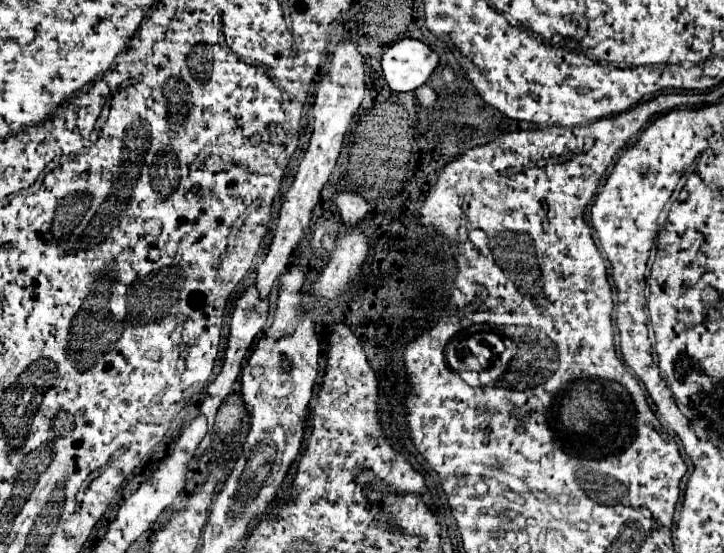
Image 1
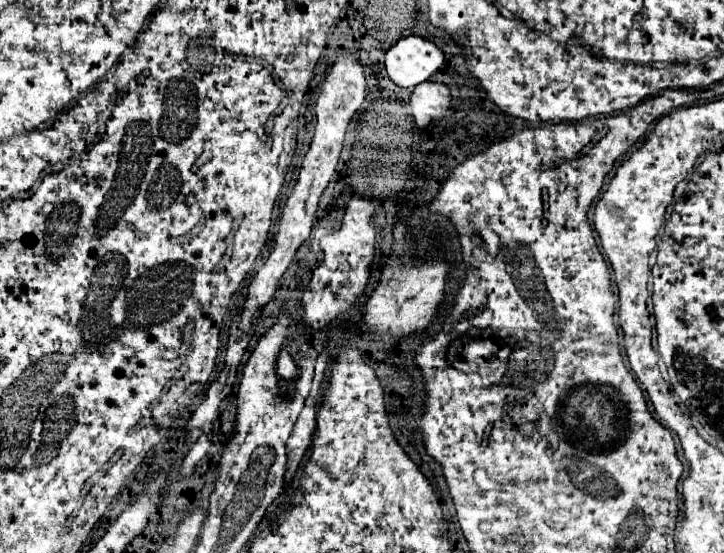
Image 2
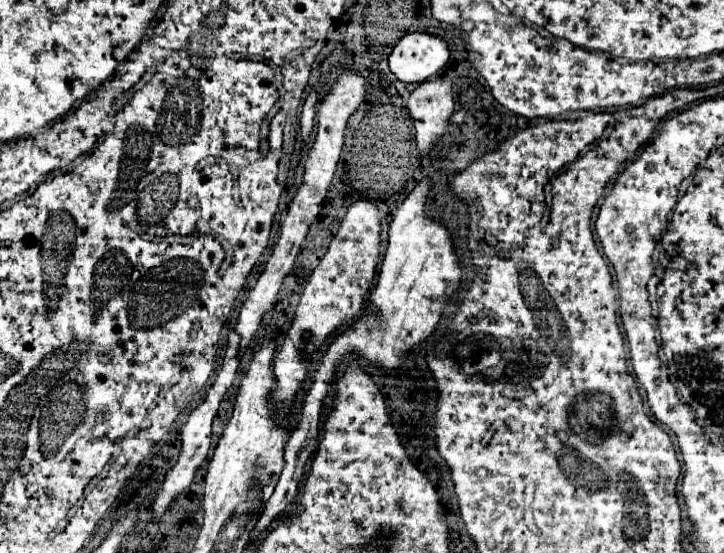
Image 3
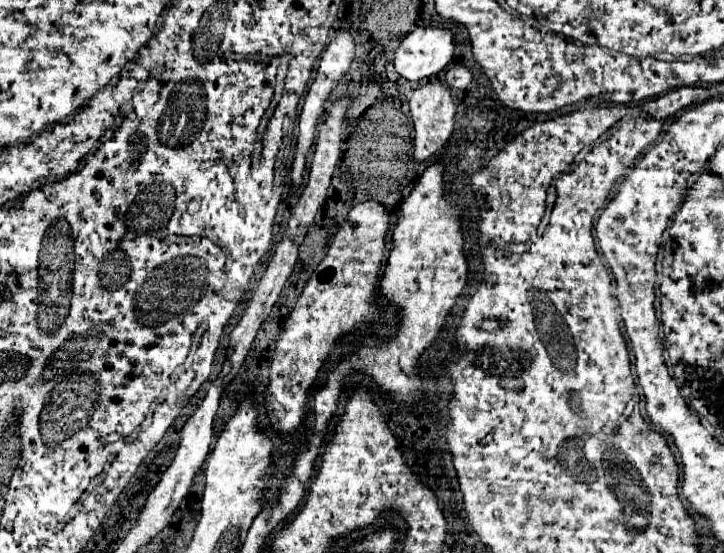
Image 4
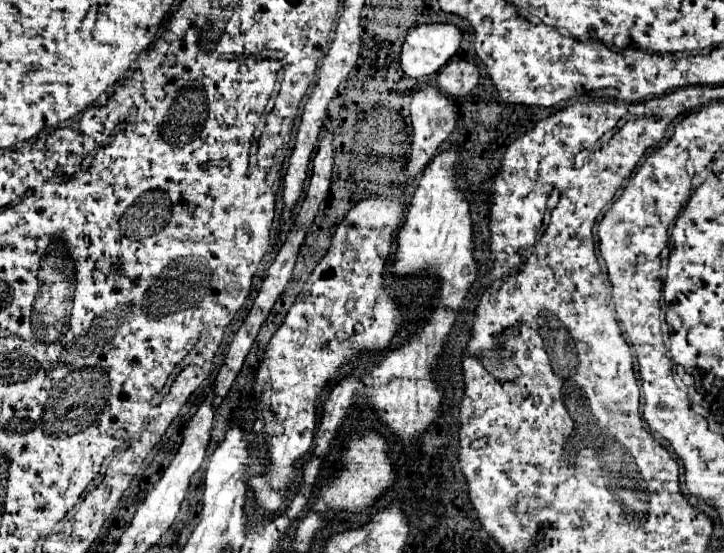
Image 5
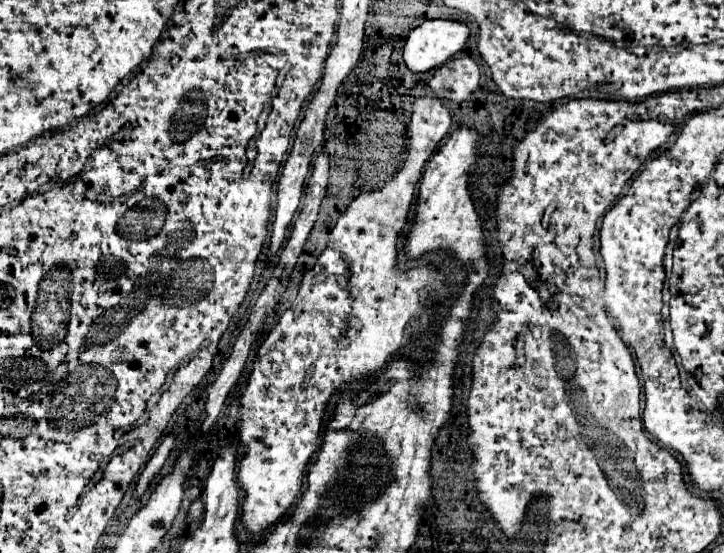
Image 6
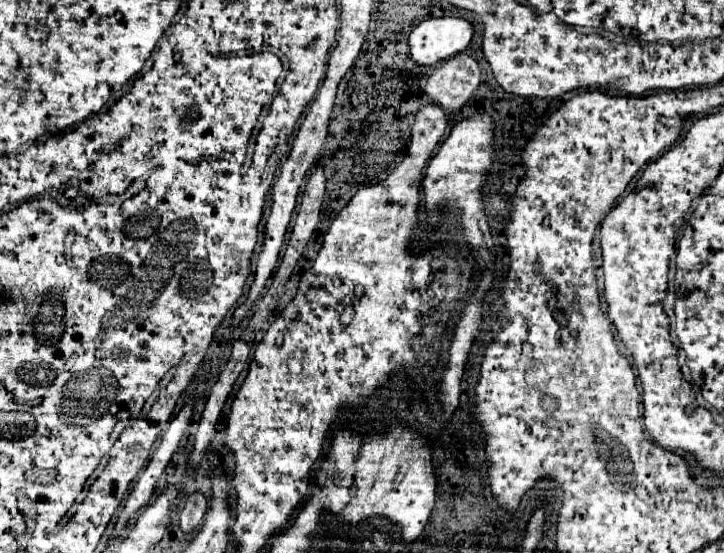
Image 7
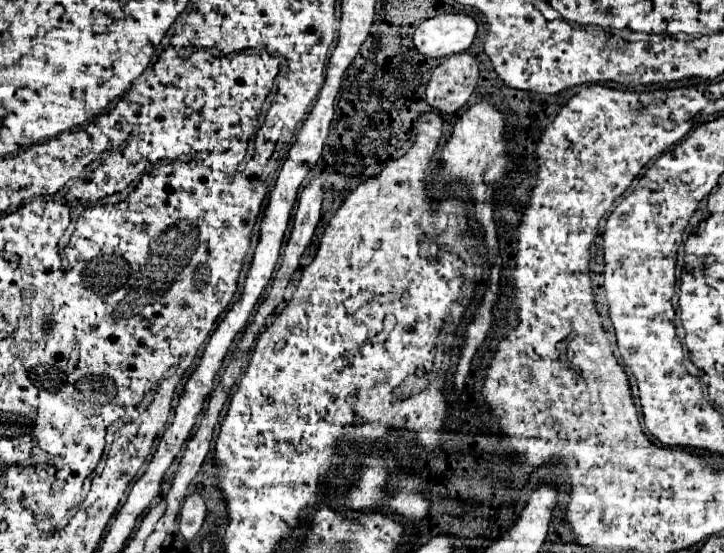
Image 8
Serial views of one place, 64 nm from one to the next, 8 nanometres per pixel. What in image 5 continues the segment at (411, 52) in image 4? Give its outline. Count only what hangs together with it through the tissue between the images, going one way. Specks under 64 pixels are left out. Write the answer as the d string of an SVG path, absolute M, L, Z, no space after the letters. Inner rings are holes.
M422 24L414 28L400 50L400 68L410 78L436 74L456 52L462 32L452 24Z

